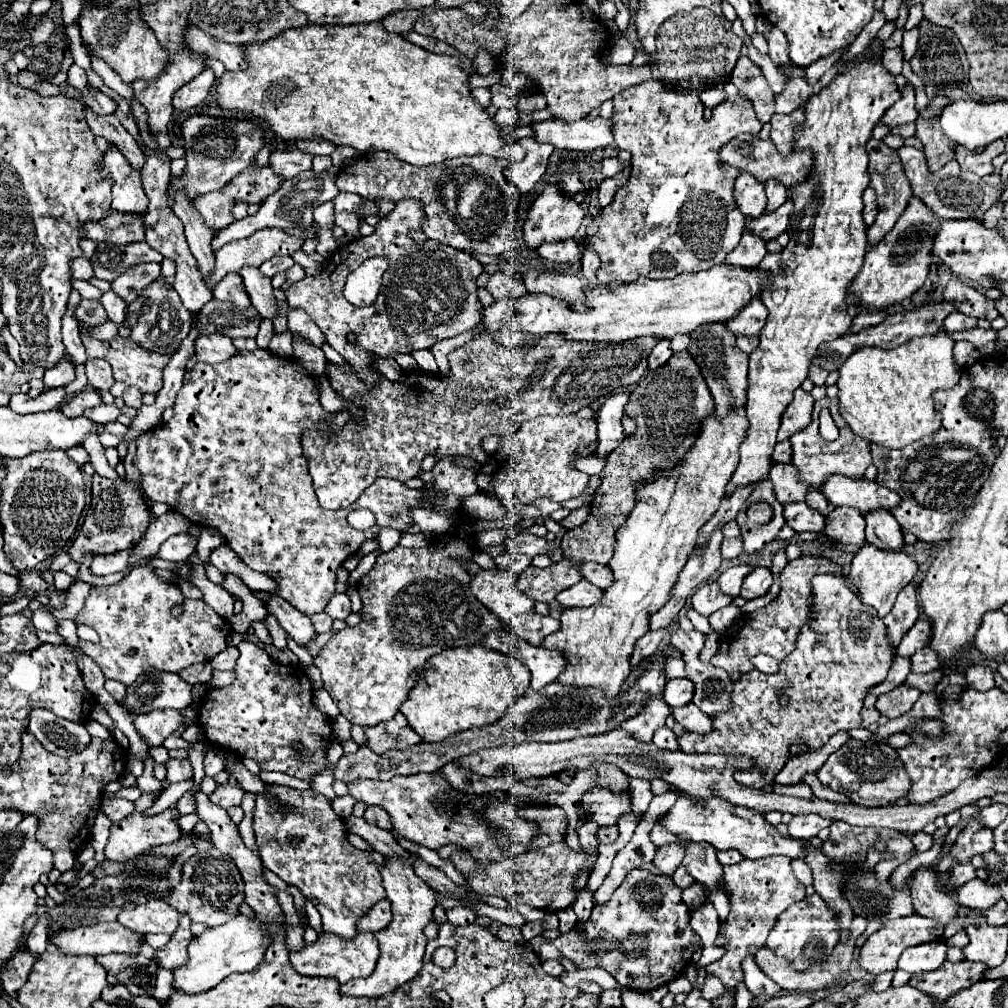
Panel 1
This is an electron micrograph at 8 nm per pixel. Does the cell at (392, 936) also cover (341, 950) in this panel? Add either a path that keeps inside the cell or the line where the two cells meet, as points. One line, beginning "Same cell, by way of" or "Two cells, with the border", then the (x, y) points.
Two cells, with the border (340, 984), (348, 984), (353, 979), (367, 978), (373, 973), (380, 957), (375, 934)

